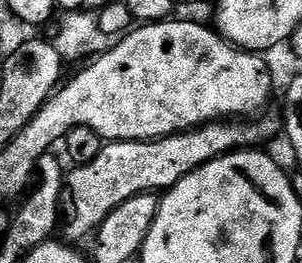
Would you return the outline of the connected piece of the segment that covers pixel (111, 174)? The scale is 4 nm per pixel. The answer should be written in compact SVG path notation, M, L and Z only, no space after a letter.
M267 117L263 122L255 121L259 119L247 119L247 120L239 120L239 119L220 119L218 121L211 122L210 125L201 125L197 129L186 129L183 133L174 133L173 135L169 135L168 137L158 137L156 141L113 141L107 144L104 144L102 151L95 156L95 158L86 163L79 163L74 166L75 170L68 172L65 177L65 200L61 205L61 233L64 238L68 242L71 243L79 243L79 240L82 237L90 238L92 234L96 232L99 228L99 224L101 224L105 218L109 215L109 211L113 211L113 207L121 207L121 203L125 203L125 199L133 199L133 195L141 195L142 193L154 193L156 191L166 191L172 189L174 185L177 184L180 179L186 174L191 173L194 169L199 169L205 163L209 163L213 159L217 159L218 157L223 156L225 153L233 153L236 151L242 151L248 147L263 147L267 140L270 139L271 136L274 135L275 132L280 132L281 125L274 121L273 118Z

